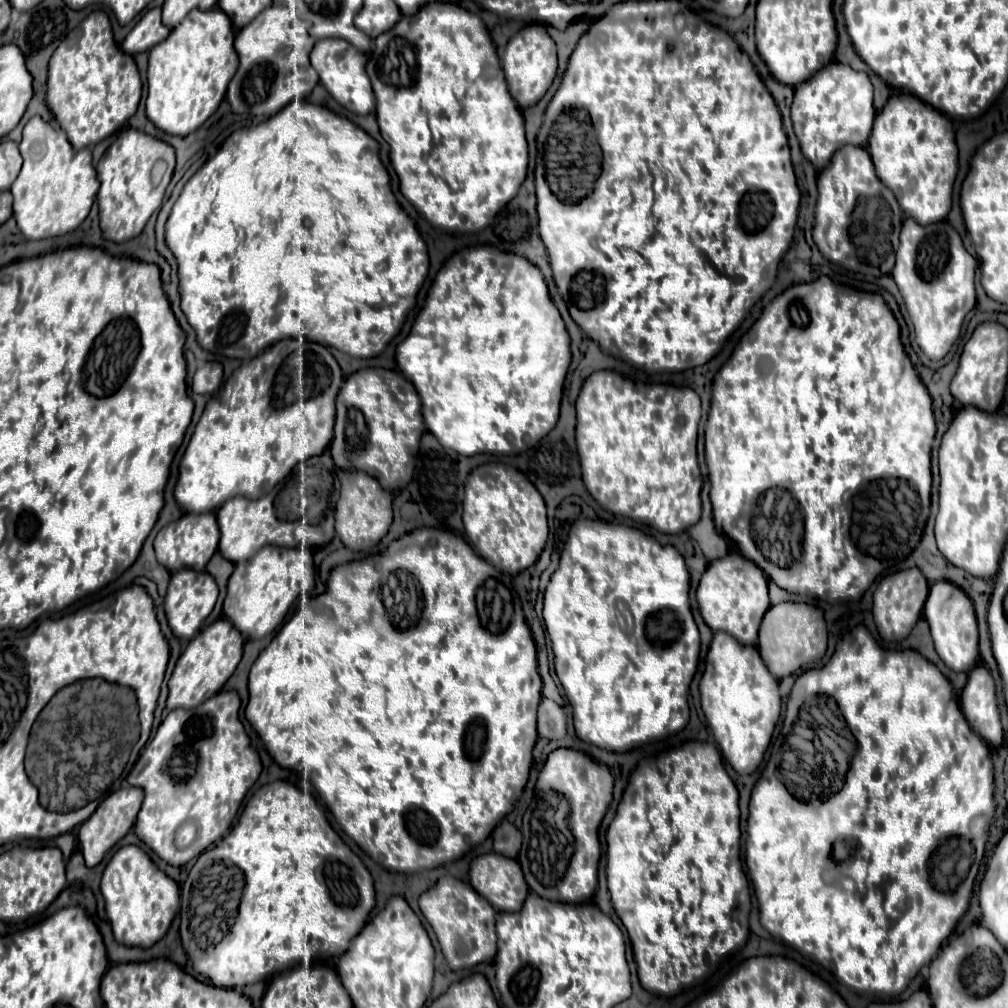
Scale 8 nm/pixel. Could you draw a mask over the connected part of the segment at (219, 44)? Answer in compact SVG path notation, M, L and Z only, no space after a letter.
M220 8L208 12L192 10L164 42L150 50L146 114L160 130L174 136L188 136L216 112L238 68L234 36L236 30Z

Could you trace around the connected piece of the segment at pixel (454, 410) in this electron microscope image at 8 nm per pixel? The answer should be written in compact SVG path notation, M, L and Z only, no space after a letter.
M476 246L476 248L456 252L440 268L440 272L436 274L434 284L428 292L422 312L414 320L408 338L396 350L396 362L398 362L400 372L416 386L416 390L420 394L422 414L424 414L424 422L426 422L428 430L438 438L438 442L444 448L454 450L462 456L474 456L474 454L518 456L518 454L524 454L524 450L528 450L528 446L536 446L536 442L540 442L540 438L544 438L544 434L550 434L552 426L556 426L558 416L560 416L562 386L564 386L564 378L566 378L570 360L572 360L570 336L566 332L560 312L556 310L554 302L550 300L550 294L548 294L548 288L546 288L546 282L544 282L540 270L534 264L530 264L526 258L506 254L492 246Z

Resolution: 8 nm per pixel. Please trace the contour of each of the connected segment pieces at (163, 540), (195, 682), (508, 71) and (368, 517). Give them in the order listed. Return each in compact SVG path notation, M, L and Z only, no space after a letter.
M212 512L208 514L186 514L178 522L172 522L164 526L154 542L156 548L156 558L162 566L166 566L170 572L188 568L188 570L204 570L212 554L218 550L218 540L220 540L220 530L216 516Z
M220 618L214 624L206 626L186 648L186 652L180 656L176 662L174 674L168 682L170 694L168 694L168 710L176 708L196 708L214 694L222 690L226 680L234 674L240 658L242 658L242 646L244 646L244 636L232 626L232 622Z
M532 24L532 26L522 28L516 36L512 36L502 52L502 70L508 82L510 96L516 100L520 110L534 106L548 92L548 88L552 86L556 78L556 70L558 70L556 44L548 36L546 28Z
M338 472L338 478L342 492L336 506L336 534L346 548L354 552L368 550L386 536L392 524L392 494L382 490L378 480L364 472Z

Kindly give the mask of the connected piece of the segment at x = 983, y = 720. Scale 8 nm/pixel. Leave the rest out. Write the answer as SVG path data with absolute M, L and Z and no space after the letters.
M976 666L970 676L968 684L960 698L962 714L966 722L984 738L990 746L1002 744L1002 724L998 714L998 702L996 702L996 686L990 676L990 672L984 666Z

